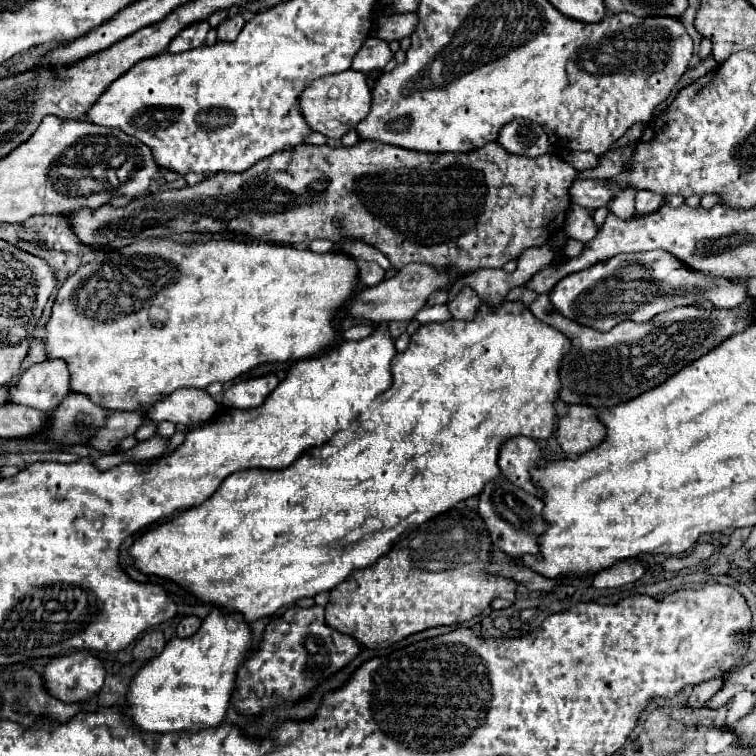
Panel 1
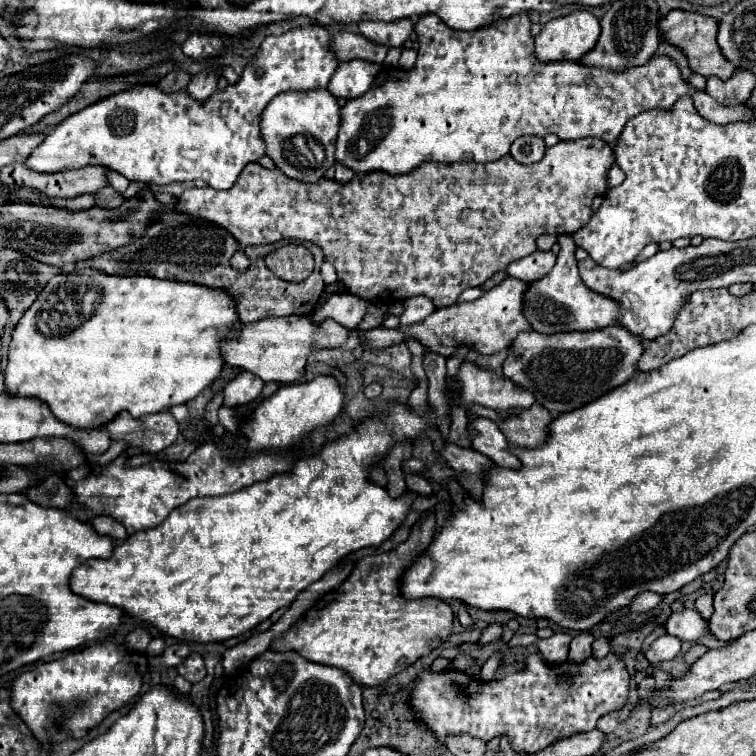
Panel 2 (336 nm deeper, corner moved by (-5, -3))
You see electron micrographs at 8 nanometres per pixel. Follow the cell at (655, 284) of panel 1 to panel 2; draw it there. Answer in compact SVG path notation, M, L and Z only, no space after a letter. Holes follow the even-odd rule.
M560 236L560 254L556 266L540 280L528 284L524 294L524 318L532 326L534 332L540 334L556 334L556 332L574 332L574 330L598 330L612 326L618 316L618 306L614 300L600 296L584 286L576 268L576 246L572 244L572 236Z

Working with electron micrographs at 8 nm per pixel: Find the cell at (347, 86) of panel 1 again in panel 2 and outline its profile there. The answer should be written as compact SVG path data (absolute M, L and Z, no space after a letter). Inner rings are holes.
M322 88L320 92L284 92L276 96L260 114L260 136L266 144L266 156L278 170L292 180L318 182L334 166L334 146L340 124L336 98Z

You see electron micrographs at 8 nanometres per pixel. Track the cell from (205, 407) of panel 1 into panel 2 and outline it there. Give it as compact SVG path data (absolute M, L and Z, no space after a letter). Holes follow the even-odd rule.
M122 412L104 428L110 432L112 440L130 442L132 446L140 446L150 454L168 448L178 436L178 422L170 412L144 414L140 418L132 418L128 412Z

